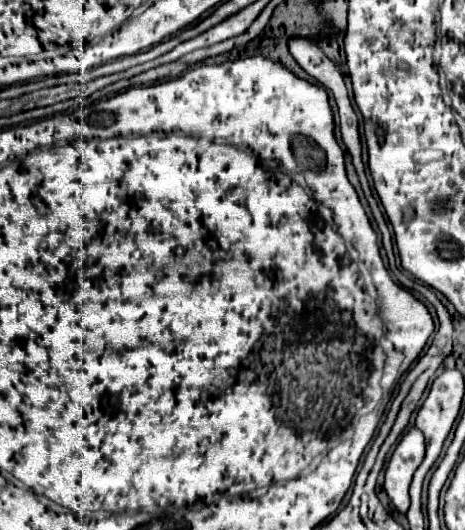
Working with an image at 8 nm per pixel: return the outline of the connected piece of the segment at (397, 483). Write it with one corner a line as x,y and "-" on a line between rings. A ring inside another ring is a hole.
410,428
402,436
400,444
396,446
396,450
388,462
384,488
390,496
390,500
394,502
394,506
398,508
398,512
402,512
402,514
406,514
406,510
410,506
408,488
410,488
416,468
424,460
424,450
426,450
424,434
418,428

